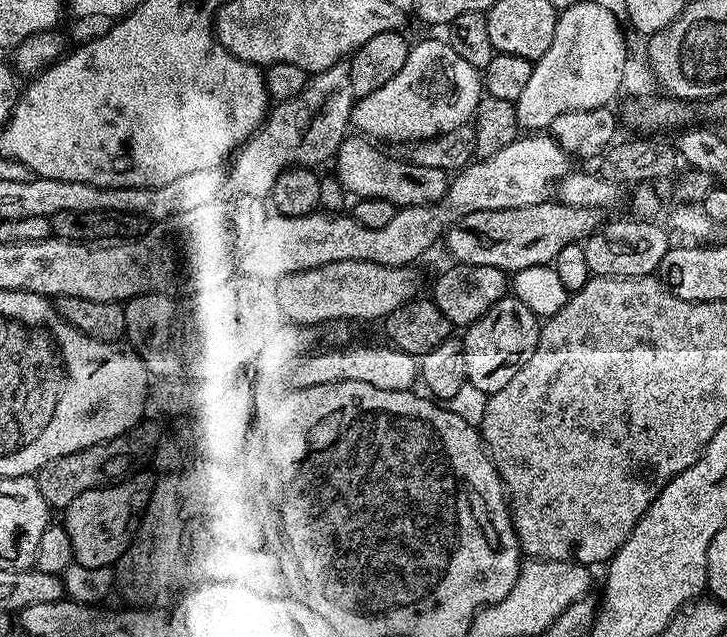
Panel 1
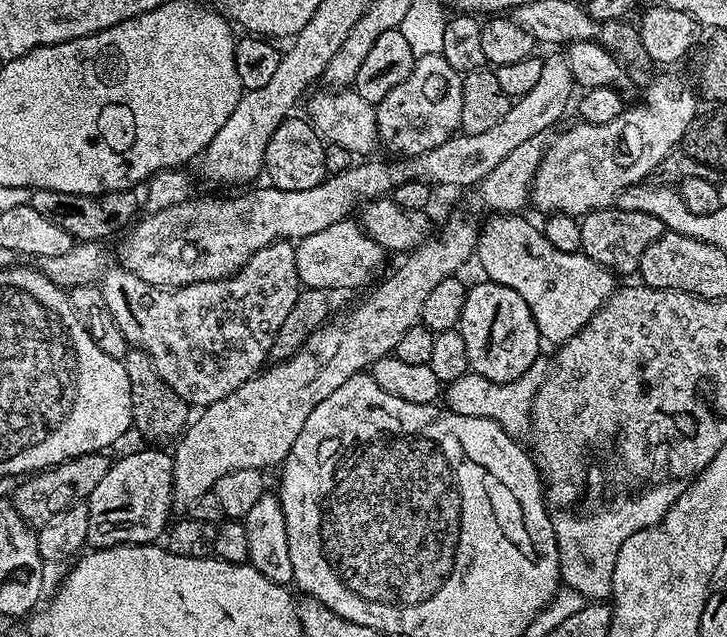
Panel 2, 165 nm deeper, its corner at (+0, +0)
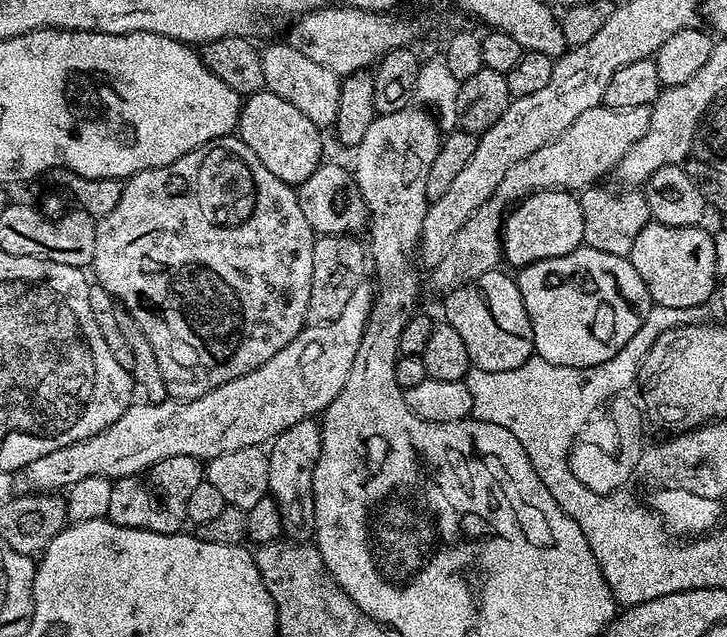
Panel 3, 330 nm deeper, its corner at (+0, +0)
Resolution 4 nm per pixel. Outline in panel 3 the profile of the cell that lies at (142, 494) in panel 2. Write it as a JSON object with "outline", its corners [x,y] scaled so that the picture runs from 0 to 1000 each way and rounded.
{"outline":[[[234,717],[205,732],[197,741],[158,755],[151,769],[151,801],[147,815],[162,826],[184,832],[206,832],[217,838],[234,838],[254,827],[259,808],[256,786],[283,750],[283,735],[267,717]]]}

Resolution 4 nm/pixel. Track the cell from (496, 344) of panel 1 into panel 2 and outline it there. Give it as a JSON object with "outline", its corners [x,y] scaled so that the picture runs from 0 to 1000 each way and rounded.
{"outline":[[[664,444],[644,452],[630,520],[635,524],[635,537],[641,537],[645,579],[663,593],[695,603],[724,587],[724,581],[744,564],[746,529],[729,493],[729,480],[718,474],[714,462],[707,462],[702,449]]]}

